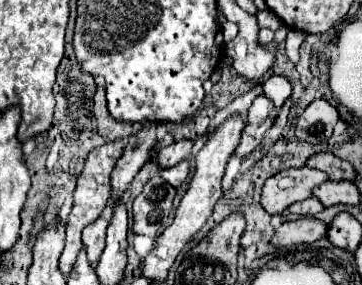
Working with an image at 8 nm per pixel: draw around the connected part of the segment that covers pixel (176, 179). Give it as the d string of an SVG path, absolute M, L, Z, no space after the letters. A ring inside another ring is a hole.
M183 161L183 163L177 163L175 167L169 167L169 169L163 169L161 171L161 177L171 183L173 187L179 187L189 175L189 161Z

